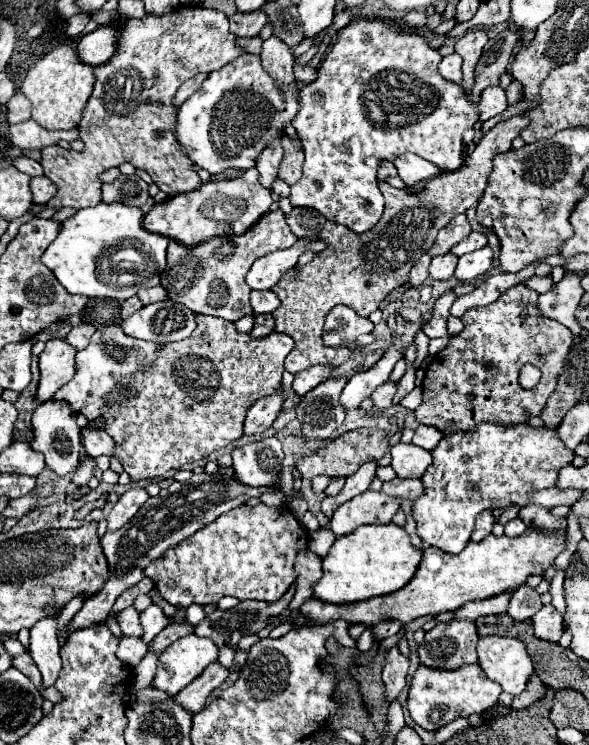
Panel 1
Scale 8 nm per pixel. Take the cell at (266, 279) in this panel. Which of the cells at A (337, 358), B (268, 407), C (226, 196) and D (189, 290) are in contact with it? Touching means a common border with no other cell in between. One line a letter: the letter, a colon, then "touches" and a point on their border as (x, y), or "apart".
A: touches (283, 278)
B: apart
C: apart
D: touches (261, 257)

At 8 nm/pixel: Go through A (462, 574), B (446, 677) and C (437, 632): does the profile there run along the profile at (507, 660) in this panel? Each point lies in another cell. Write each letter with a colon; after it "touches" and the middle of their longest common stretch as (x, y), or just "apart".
A: apart
B: touches (489, 677)
C: touches (476, 649)

